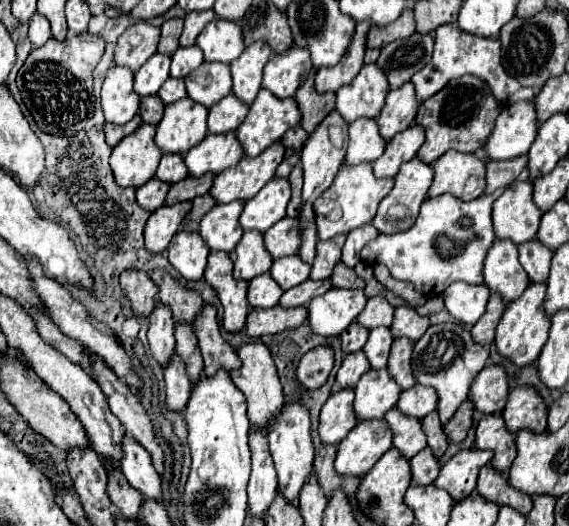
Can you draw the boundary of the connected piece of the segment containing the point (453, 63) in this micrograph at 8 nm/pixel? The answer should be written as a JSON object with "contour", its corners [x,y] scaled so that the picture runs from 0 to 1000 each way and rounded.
{"contour":[[[794,44],[770,51],[763,59],[763,74],[766,74],[766,82],[763,82],[763,101],[759,101],[756,120],[724,146],[735,192],[756,188],[763,177],[780,169],[794,150],[805,150],[805,146],[815,146],[815,143],[833,143],[833,146],[854,154],[861,173],[868,177],[872,192],[882,203],[910,196],[910,192],[931,192],[938,184],[938,169],[917,165],[907,150],[900,150],[886,135],[882,112],[879,112],[879,78],[875,74],[851,74],[851,70],[815,63]]]}

